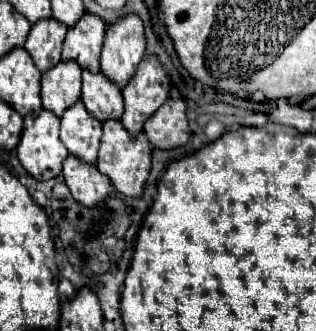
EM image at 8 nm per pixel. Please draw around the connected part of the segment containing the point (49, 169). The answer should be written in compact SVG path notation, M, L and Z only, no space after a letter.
M42 110L36 118L24 118L16 156L22 168L36 180L50 180L62 172L68 150L60 142L58 130L60 120L48 110Z

